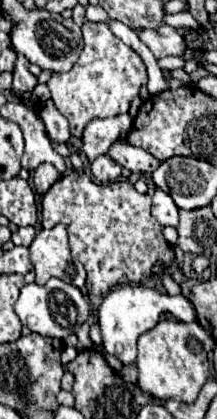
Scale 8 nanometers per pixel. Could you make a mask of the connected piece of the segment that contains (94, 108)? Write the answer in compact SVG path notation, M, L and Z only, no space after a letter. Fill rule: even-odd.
M85 22L81 30L85 48L77 64L69 72L55 74L47 82L47 88L51 90L51 100L57 110L69 120L71 134L75 138L83 138L85 126L95 118L111 118L117 114L125 114L129 110L131 100L147 82L147 70L143 60L111 32L107 22Z

